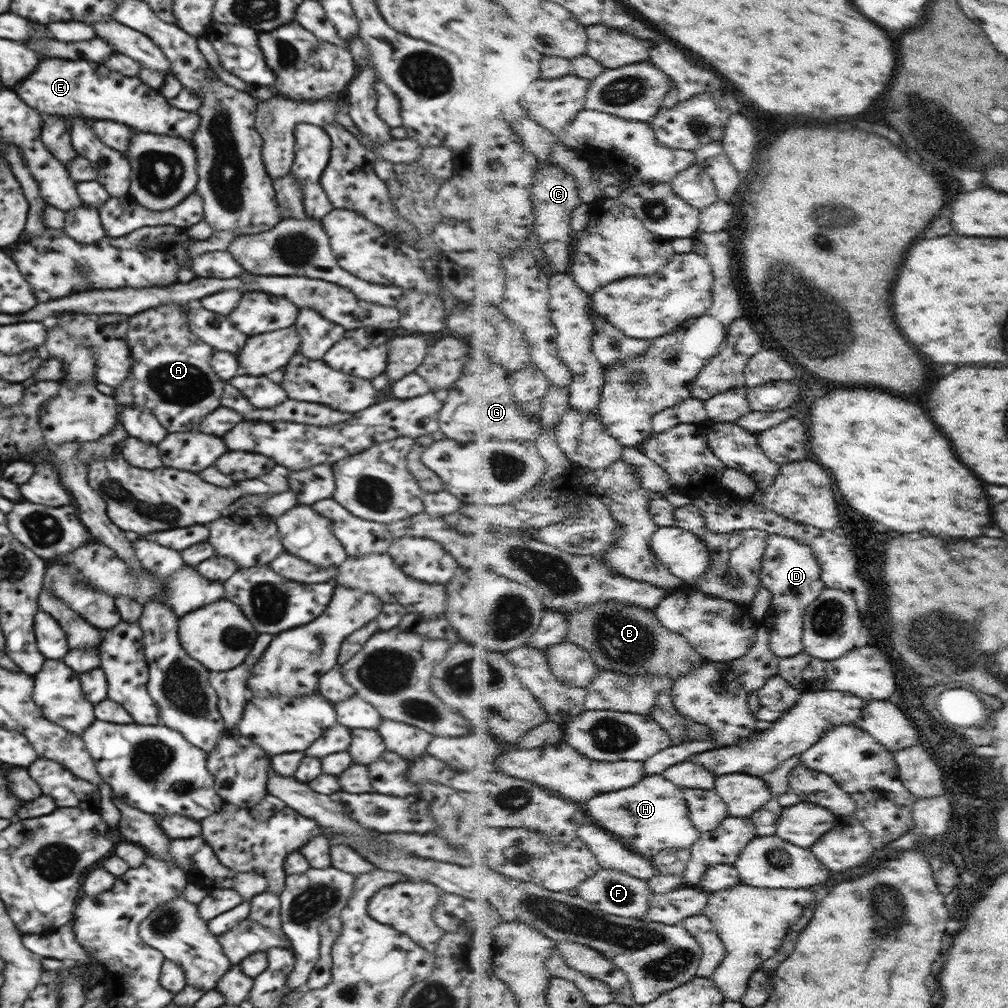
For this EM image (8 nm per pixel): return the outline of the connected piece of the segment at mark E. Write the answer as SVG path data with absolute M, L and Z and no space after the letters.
M42 59L38 67L14 85L13 90L28 106L49 115L78 115L89 119L126 124L140 133L182 137L193 141L200 123L197 111L180 110L168 102L159 89L140 79L116 72L102 61Z

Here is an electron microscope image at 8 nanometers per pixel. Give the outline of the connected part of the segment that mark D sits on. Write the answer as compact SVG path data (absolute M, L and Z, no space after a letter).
M771 534L768 544L762 582L763 586L774 592L774 602L772 610L761 624L765 624L770 629L773 636L773 649L778 656L794 657L805 652L804 633L808 607L824 593L828 586L824 579L824 570L812 546L782 534Z

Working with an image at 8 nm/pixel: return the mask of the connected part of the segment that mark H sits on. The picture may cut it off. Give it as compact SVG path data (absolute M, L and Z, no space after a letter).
M648 774L632 788L610 792L588 803L590 820L602 824L624 844L652 856L668 848L691 849L702 839L702 831L693 822L684 788L667 780L664 775Z

